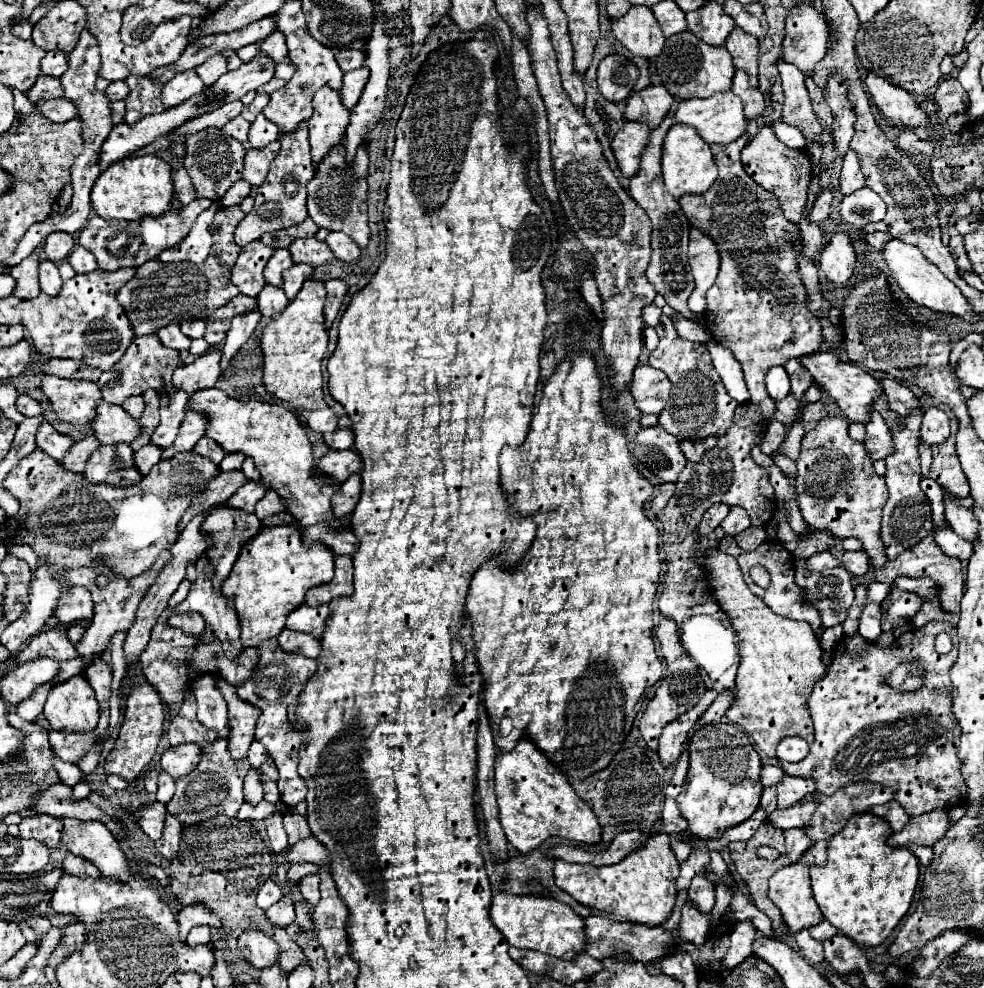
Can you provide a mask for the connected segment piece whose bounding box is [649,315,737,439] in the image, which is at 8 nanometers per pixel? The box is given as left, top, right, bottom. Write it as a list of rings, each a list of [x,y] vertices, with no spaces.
[[[661,315],[655,331],[661,341],[659,347],[651,351],[649,365],[661,369],[673,385],[667,407],[659,413],[659,425],[677,439],[703,439],[709,435],[723,435],[731,425],[737,401],[731,399],[725,391],[723,381],[711,363],[707,347],[703,343],[691,343],[677,337],[677,331],[667,315]]]

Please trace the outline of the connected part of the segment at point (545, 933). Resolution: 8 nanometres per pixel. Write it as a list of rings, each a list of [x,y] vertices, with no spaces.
[[[497,893],[491,905],[491,921],[505,935],[507,943],[519,949],[535,949],[557,959],[573,961],[577,955],[585,953],[585,923],[583,919],[565,903],[551,897],[525,895],[517,897],[511,893]]]

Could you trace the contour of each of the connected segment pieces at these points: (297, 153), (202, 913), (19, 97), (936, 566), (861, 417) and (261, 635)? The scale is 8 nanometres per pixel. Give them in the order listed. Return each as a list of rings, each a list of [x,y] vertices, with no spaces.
[[[301,123],[297,131],[291,135],[285,133],[281,135],[281,151],[273,159],[267,179],[263,185],[259,185],[257,195],[255,195],[255,207],[251,213],[245,215],[245,219],[237,225],[235,229],[235,243],[239,247],[257,241],[263,233],[273,233],[279,229],[287,229],[291,225],[297,225],[307,219],[307,183],[313,179],[315,169],[311,165],[311,155],[309,155],[309,139],[307,139],[307,123]]]
[[[187,905],[181,909],[181,913],[177,915],[179,921],[179,929],[181,929],[181,941],[185,941],[187,931],[195,925],[206,925],[219,928],[222,926],[220,919],[203,905]]]
[[[13,89],[12,91],[14,95],[14,108],[18,114],[29,114],[36,110],[26,93],[17,89]]]
[[[933,533],[927,535],[927,539],[923,539],[921,543],[917,543],[915,547],[907,549],[907,551],[901,551],[901,555],[893,561],[887,561],[883,569],[877,569],[875,571],[875,577],[877,581],[883,581],[887,585],[893,585],[895,577],[899,575],[909,575],[909,577],[933,577],[937,583],[939,583],[939,597],[941,597],[941,605],[945,611],[949,613],[959,613],[959,601],[963,597],[963,569],[961,569],[961,561],[959,559],[953,559],[953,557],[947,557],[939,545],[935,543],[933,539]]]
[[[819,351],[813,355],[801,357],[801,363],[807,367],[807,371],[815,379],[815,383],[821,385],[837,401],[837,405],[841,407],[841,411],[845,413],[847,419],[867,423],[875,401],[883,395],[883,387],[879,387],[877,379],[873,379],[867,371],[863,371],[855,363],[839,363],[833,351]]]
[[[295,525],[261,529],[261,533],[241,549],[239,559],[221,585],[221,593],[235,599],[243,647],[257,647],[259,641],[277,637],[285,629],[289,613],[303,603],[305,593],[331,579],[333,553],[327,547],[321,547],[321,543],[307,547]]]

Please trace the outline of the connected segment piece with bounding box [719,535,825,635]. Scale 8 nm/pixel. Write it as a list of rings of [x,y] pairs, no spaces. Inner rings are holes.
[[[725,535],[725,537],[719,541],[719,551],[727,553],[727,555],[733,555],[733,557],[737,559],[737,563],[739,563],[743,575],[745,575],[745,583],[749,585],[749,589],[751,589],[757,597],[761,597],[761,599],[765,601],[767,607],[771,607],[771,611],[775,611],[777,615],[789,617],[789,619],[797,619],[797,621],[809,623],[811,629],[815,631],[815,635],[821,635],[821,633],[825,631],[825,629],[821,627],[821,619],[819,619],[817,607],[811,605],[811,601],[807,599],[805,591],[795,583],[795,559],[793,559],[793,555],[783,547],[783,543],[781,543],[779,539],[777,539],[777,543],[769,539],[769,541],[765,541],[759,549],[747,553],[747,551],[741,551],[741,549],[739,549],[739,545],[735,543],[733,537]],[[753,565],[763,565],[763,567],[769,571],[769,575],[771,575],[771,585],[769,585],[767,589],[757,587],[757,585],[753,583],[753,579],[749,577],[749,569],[751,569]]]

